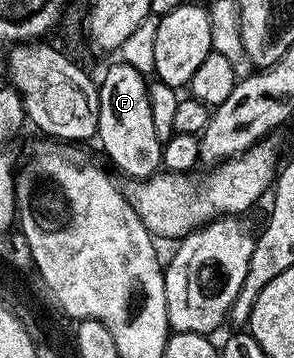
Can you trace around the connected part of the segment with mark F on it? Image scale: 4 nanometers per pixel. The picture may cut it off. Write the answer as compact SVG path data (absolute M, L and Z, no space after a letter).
M114 61L100 78L96 143L102 146L103 153L110 158L109 166L115 172L123 171L127 180L148 179L151 175L158 174L162 167L163 140L156 137L156 125L152 121L148 79L132 65Z

